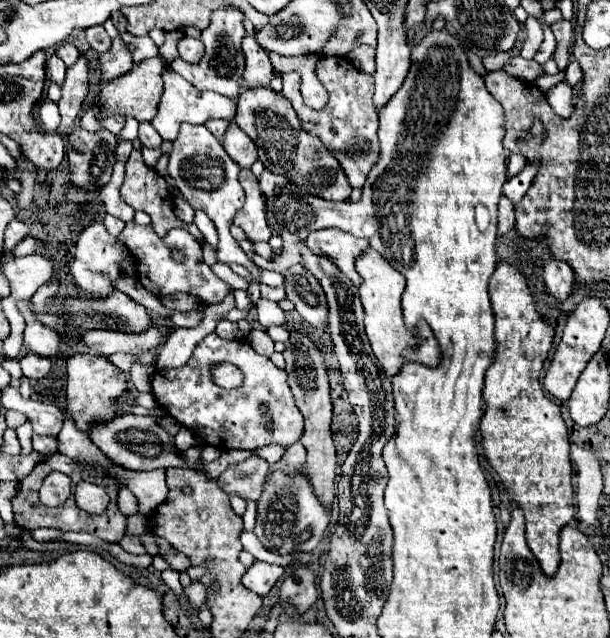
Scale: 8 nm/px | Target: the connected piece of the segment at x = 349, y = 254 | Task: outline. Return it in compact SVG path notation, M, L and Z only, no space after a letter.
M322 229L322 231L312 231L308 235L308 247L316 255L326 255L334 259L338 269L350 277L350 281L358 287L360 285L360 275L354 269L354 259L362 249L368 247L366 239L358 239L350 233L344 233L340 229Z

